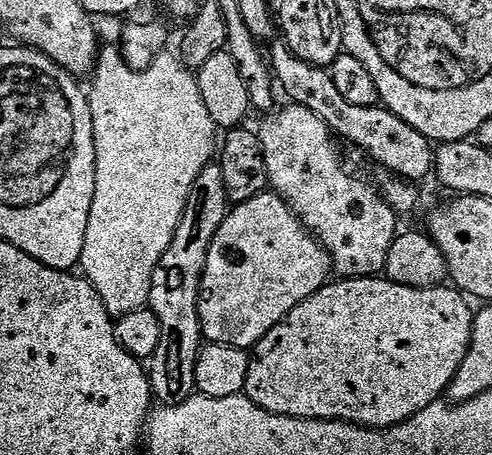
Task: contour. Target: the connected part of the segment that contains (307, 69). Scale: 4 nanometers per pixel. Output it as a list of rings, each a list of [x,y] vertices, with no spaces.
[[[282,40],[273,41],[270,47],[272,77],[291,105],[310,108],[310,112],[325,122],[337,139],[345,138],[358,149],[365,150],[378,165],[385,166],[392,173],[389,175],[413,184],[420,184],[423,178],[433,177],[436,150],[433,143],[422,136],[422,132],[410,128],[406,120],[394,116],[394,112],[385,110],[383,105],[358,108],[358,104],[349,104],[338,92],[331,73],[325,67],[311,66],[306,64],[306,60],[298,60]]]

